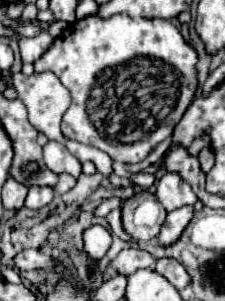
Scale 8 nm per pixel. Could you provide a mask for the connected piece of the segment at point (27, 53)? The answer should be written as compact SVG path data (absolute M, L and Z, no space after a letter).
M41 31L39 35L35 35L35 37L31 37L31 39L23 37L23 39L19 41L21 57L23 57L23 59L37 59L37 57L41 57L41 55L49 49L51 43L53 43L53 37L51 37L47 31Z

